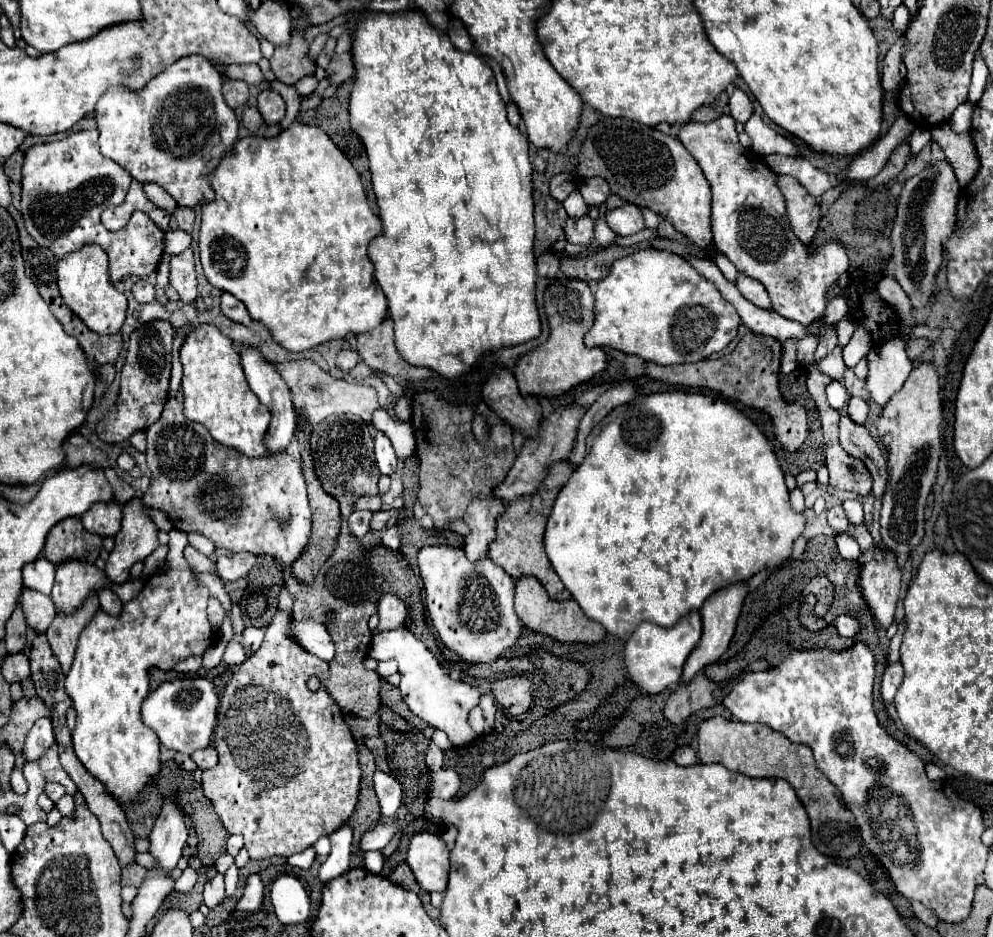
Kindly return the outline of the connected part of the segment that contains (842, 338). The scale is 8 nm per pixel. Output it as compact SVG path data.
M844 317L836 323L836 333L838 333L838 343L844 347L848 343L848 339L852 337L852 331L854 331L854 323L850 317Z

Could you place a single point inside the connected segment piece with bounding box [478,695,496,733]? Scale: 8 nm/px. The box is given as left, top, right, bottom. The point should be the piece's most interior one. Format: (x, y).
(487, 703)

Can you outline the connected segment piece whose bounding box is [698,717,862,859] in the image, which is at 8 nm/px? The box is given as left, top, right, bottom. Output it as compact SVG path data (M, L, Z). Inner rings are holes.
M712 717L698 725L698 759L700 763L720 763L728 771L738 771L748 777L786 779L794 787L798 799L802 801L810 817L814 847L828 857L848 859L858 855L862 837L854 815L844 807L838 789L818 771L810 747L794 745L782 733L770 731L762 723L748 725L722 717ZM768 771L780 771L782 775L768 775Z

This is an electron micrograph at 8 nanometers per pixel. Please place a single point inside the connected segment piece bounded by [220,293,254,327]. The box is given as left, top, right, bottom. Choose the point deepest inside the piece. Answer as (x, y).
(233, 309)

